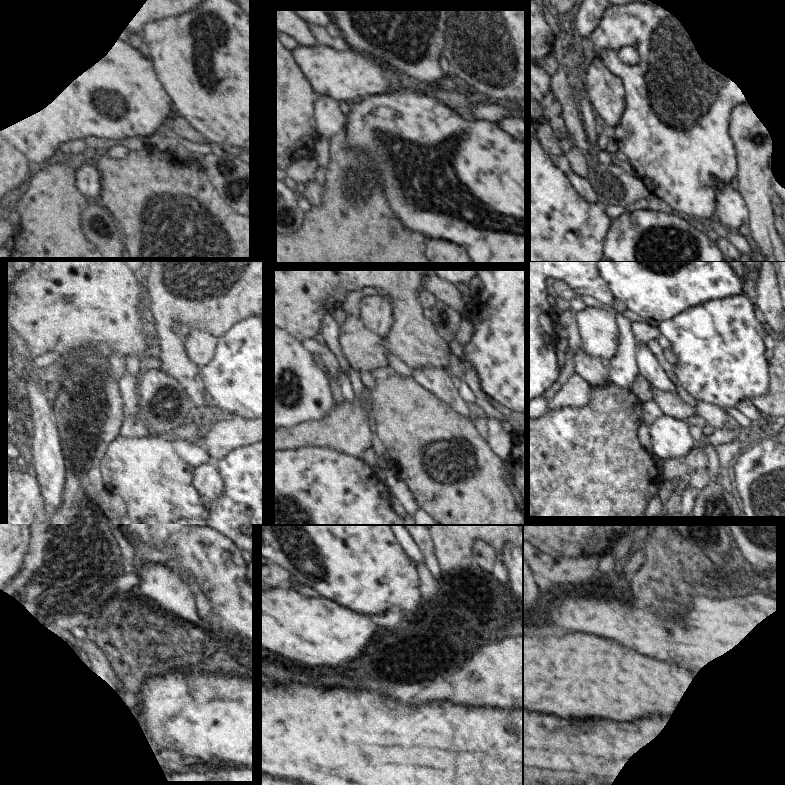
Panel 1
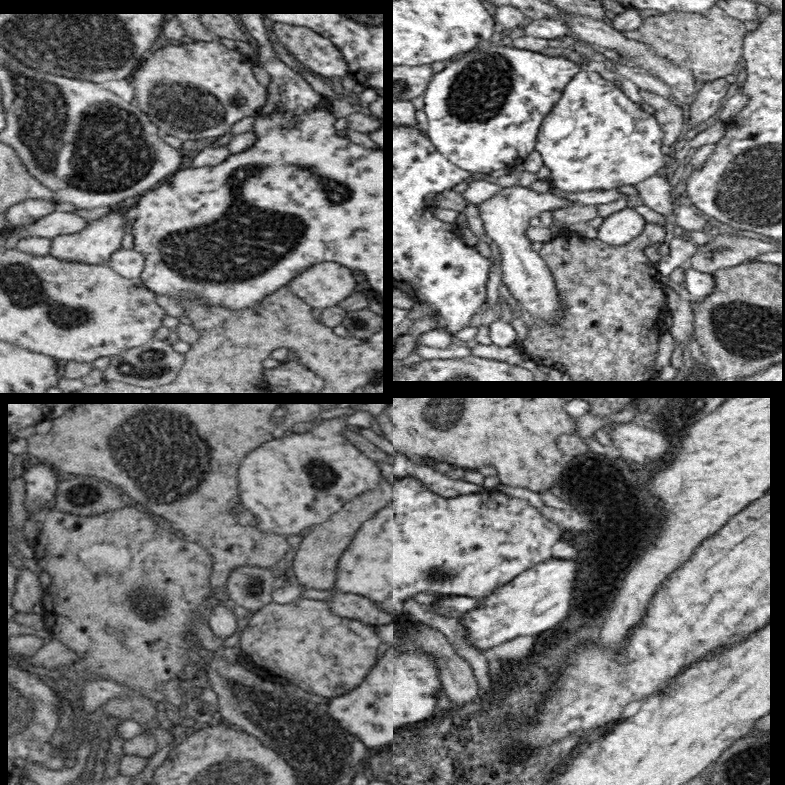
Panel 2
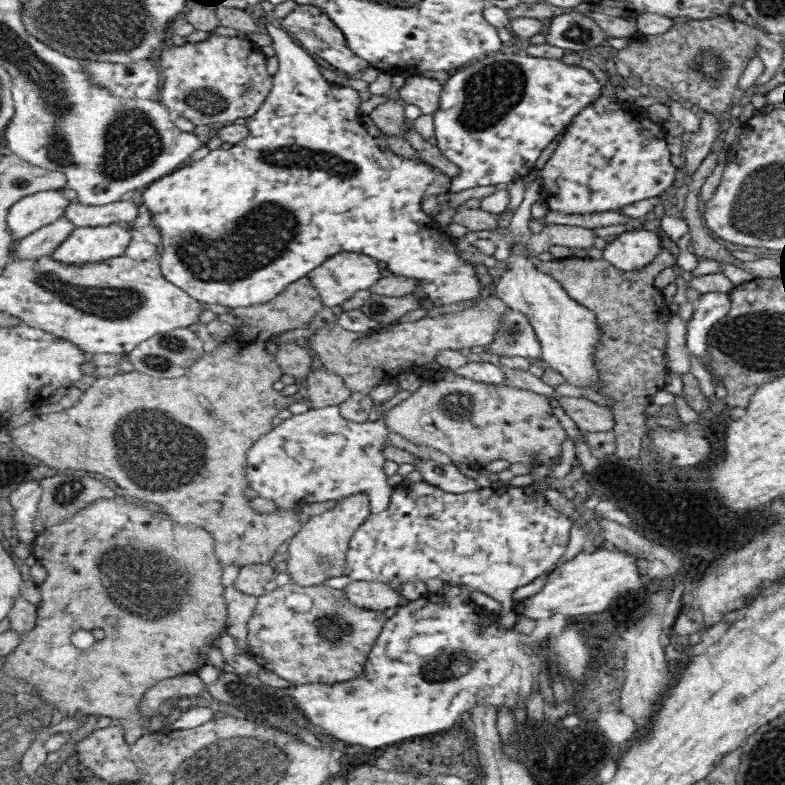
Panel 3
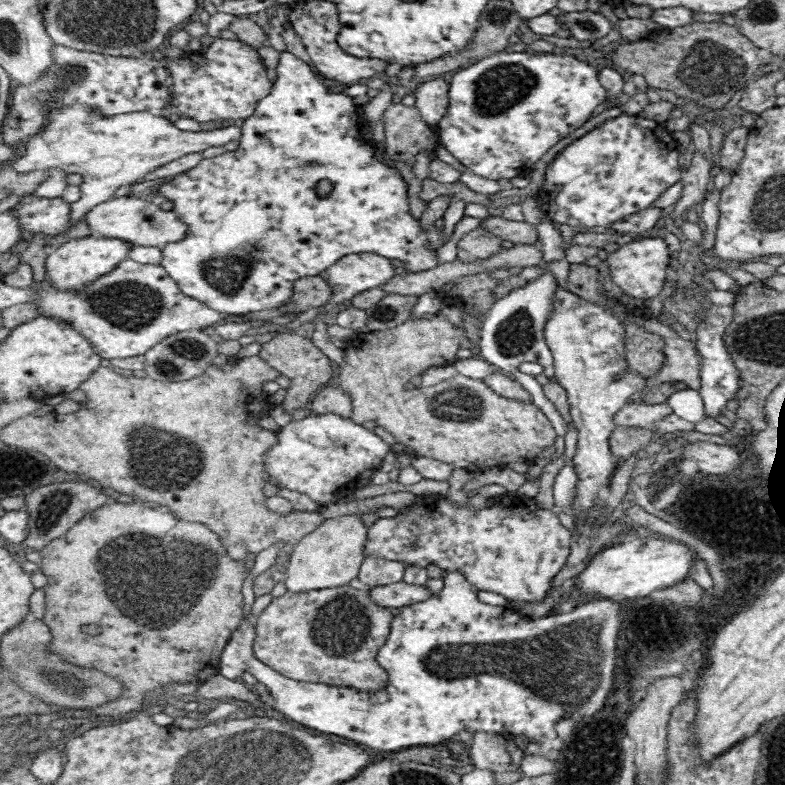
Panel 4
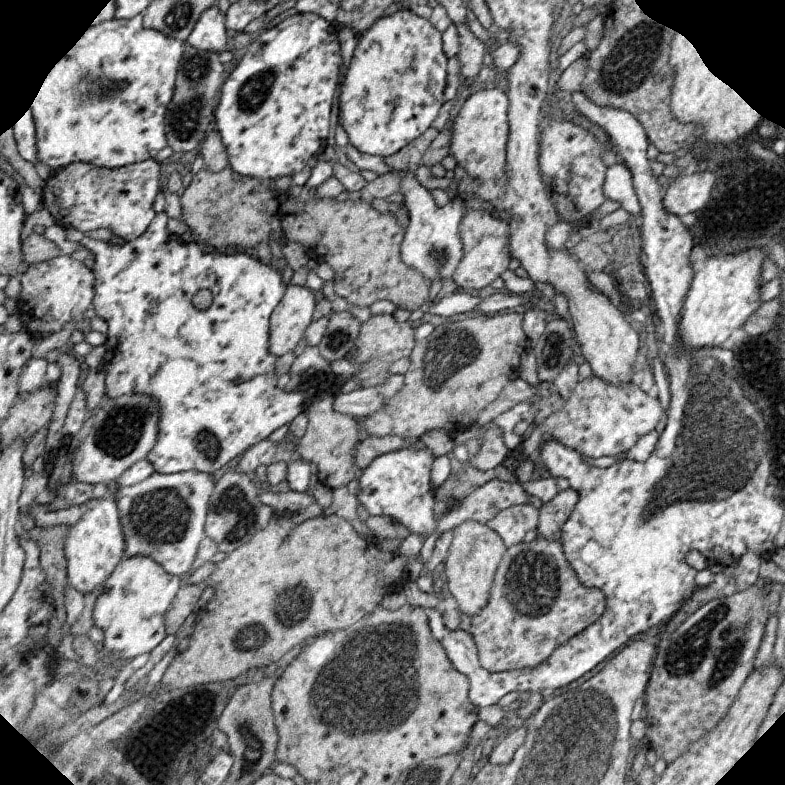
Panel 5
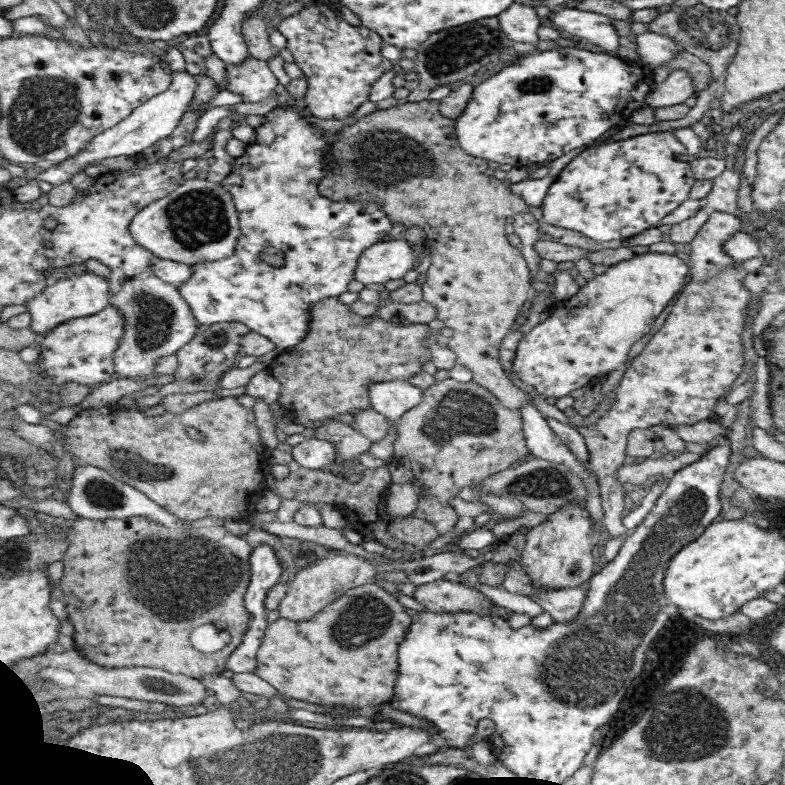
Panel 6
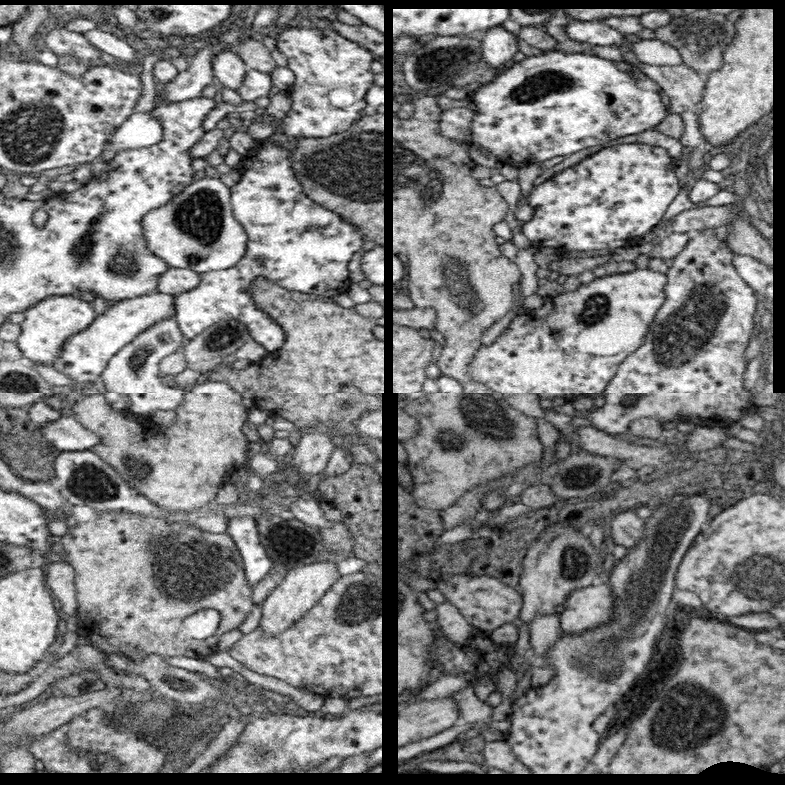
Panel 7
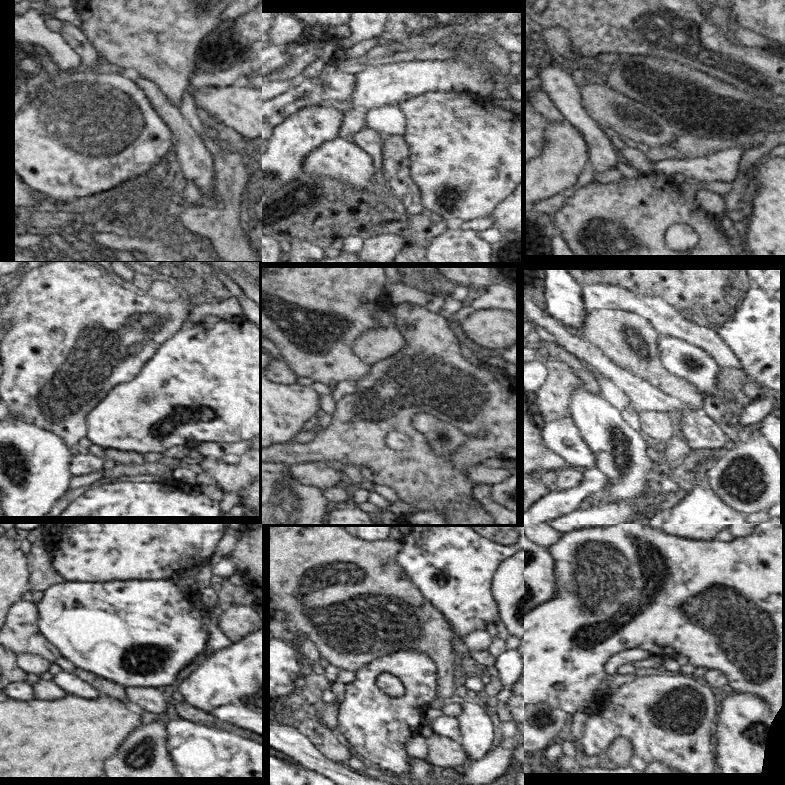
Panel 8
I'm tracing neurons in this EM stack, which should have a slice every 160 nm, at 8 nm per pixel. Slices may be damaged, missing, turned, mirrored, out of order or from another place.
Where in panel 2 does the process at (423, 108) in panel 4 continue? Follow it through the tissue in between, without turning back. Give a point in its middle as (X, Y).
(400, 83)

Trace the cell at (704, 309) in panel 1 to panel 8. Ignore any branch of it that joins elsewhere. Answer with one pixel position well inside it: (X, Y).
(122, 529)

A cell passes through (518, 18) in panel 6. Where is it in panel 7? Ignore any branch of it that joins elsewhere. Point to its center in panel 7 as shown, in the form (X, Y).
(500, 46)

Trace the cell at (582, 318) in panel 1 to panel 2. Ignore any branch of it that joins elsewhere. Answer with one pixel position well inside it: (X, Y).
(506, 216)

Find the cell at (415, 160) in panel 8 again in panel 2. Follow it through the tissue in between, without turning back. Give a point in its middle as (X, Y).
(303, 644)

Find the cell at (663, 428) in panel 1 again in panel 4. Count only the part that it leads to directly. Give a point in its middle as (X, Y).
(641, 268)

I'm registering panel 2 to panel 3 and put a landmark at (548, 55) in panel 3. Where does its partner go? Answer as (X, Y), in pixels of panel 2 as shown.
(544, 43)

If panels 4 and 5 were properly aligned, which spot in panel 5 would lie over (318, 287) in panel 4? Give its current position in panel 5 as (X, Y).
(265, 374)

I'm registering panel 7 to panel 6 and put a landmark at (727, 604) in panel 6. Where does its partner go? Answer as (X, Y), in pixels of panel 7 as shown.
(732, 593)

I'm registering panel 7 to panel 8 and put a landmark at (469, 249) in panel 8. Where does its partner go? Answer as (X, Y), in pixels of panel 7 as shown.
(340, 551)

